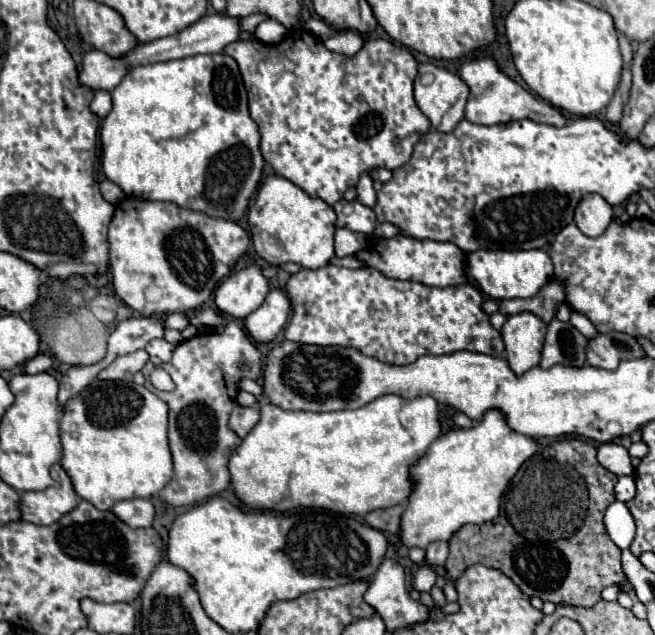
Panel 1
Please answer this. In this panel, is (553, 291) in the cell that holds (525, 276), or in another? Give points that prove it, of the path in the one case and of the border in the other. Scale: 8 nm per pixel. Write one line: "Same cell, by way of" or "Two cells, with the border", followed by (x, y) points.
Two cells, with the border (498, 302), (507, 299), (529, 299), (529, 297), (534, 297), (547, 283), (549, 283), (551, 279), (554, 278)

